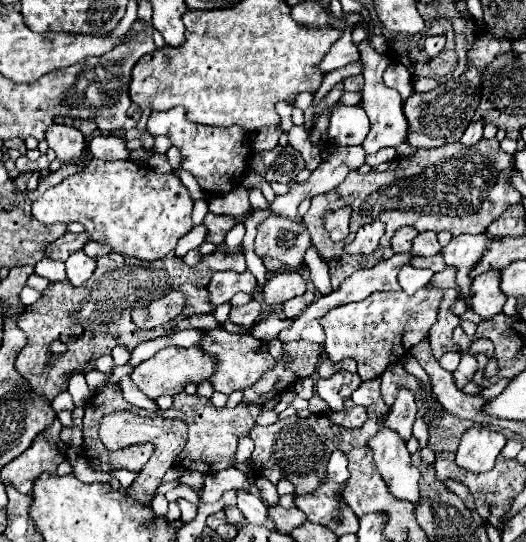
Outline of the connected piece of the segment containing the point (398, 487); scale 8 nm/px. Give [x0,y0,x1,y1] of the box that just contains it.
[369,424,421,506]

